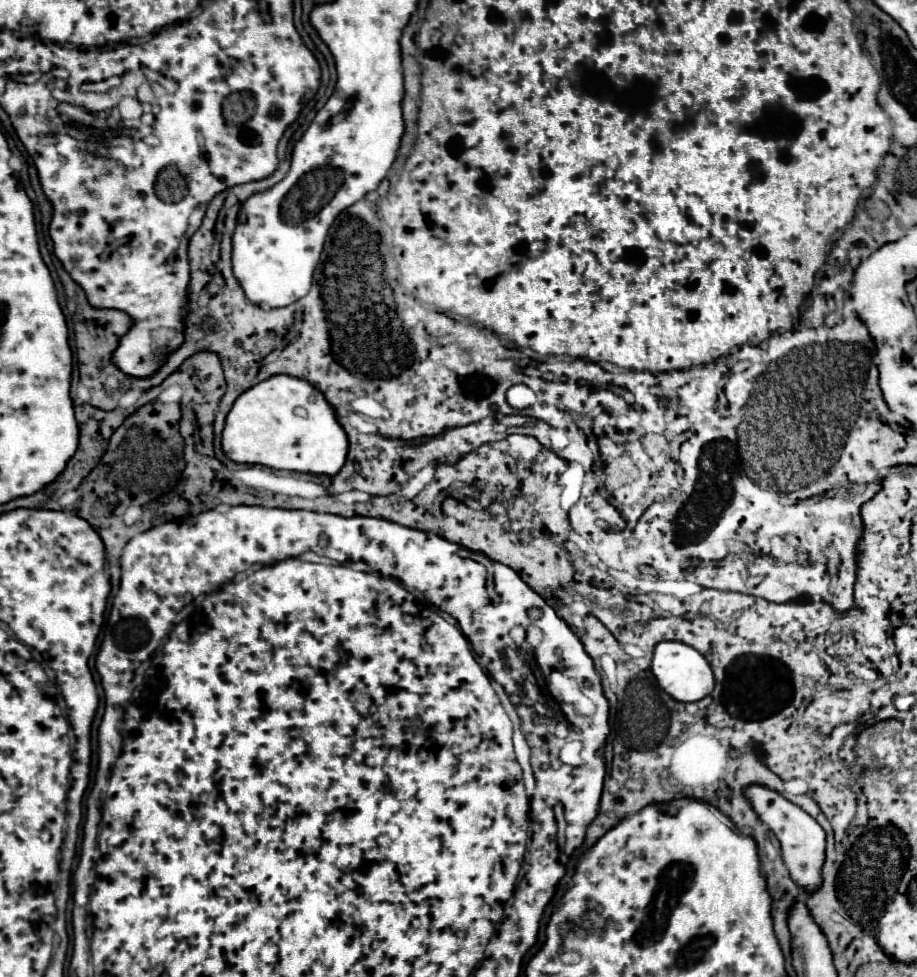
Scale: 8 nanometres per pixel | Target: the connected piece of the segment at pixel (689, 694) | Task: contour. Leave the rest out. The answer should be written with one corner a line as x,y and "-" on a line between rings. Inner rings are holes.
661,641
655,647
653,661
651,661
651,673
655,675
659,687
665,693
669,693
675,701
681,701
681,703
699,701
699,699
707,697
715,687
713,671
709,667
709,663
705,661
705,657
697,649
693,649
685,643
679,643
679,641

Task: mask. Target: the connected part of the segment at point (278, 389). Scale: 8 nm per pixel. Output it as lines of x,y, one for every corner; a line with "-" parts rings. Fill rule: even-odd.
273,375
273,379
265,379
265,383
257,383
243,397
237,397
221,439
221,449
231,461
327,477
335,477
341,471
347,445
347,435
321,391
289,375
-
297,407
303,407
307,415
295,415

